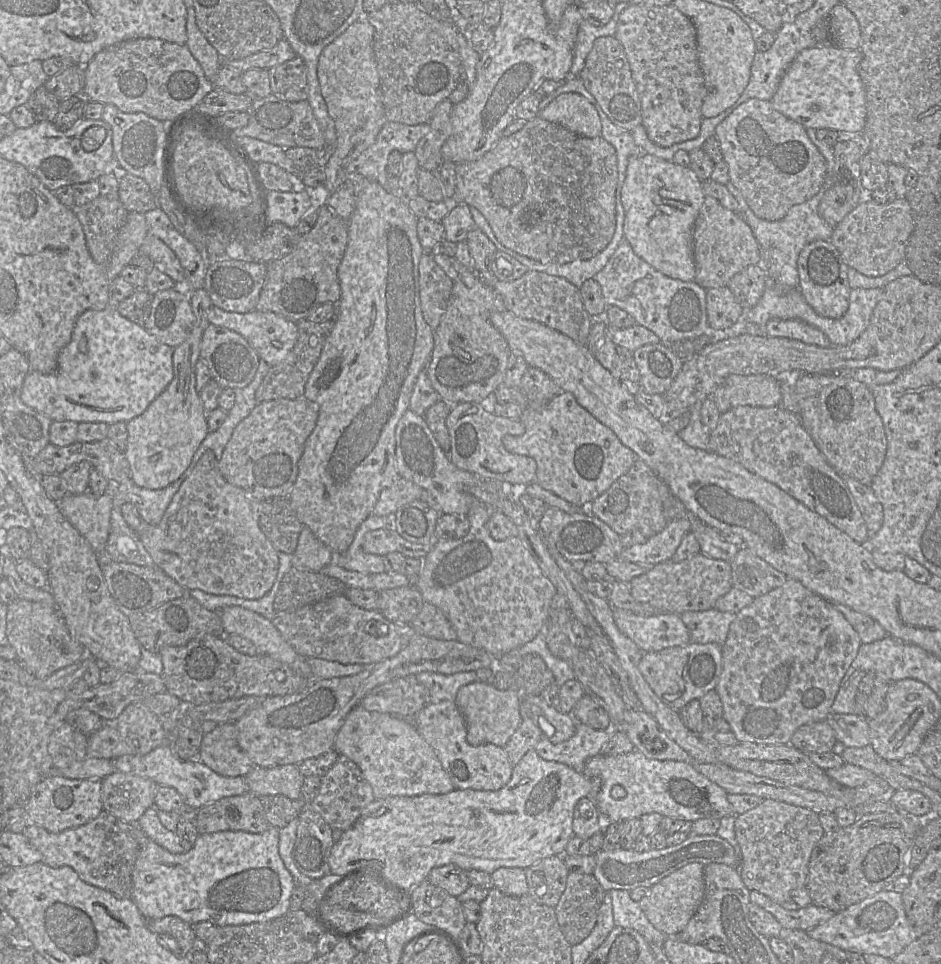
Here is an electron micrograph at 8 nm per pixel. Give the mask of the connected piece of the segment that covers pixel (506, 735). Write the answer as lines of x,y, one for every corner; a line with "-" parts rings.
479,681
460,687
454,703
465,720
467,742
472,746
491,743
504,748
522,721
520,702
521,695
515,688
499,690

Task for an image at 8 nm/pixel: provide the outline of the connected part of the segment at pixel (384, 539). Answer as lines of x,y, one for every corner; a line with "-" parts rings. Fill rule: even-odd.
379,529
366,534
363,550
366,553
386,556
391,552
399,552
406,558
424,559
432,545
421,545
407,541
396,531

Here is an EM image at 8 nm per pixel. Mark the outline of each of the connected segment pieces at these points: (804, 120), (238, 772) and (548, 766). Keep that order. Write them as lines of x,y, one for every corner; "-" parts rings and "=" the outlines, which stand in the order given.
831,43
802,50
783,75
771,100
775,110
806,129
834,129
842,136
861,136
866,124
866,95
858,74
860,49
846,50
=
235,722
218,724
210,733
204,734
198,760
216,774
229,778
245,776
253,767
250,759
239,746
=
532,749
513,767
510,781
504,787
496,791
454,789
446,794
422,794
412,797
395,796
375,799
364,808
355,824
350,829
342,832
339,839
333,844
329,855
329,872
330,874
340,875
348,871
371,871
371,873
378,876
384,883
396,888
399,892
410,894
416,885
427,879
428,874
433,868
447,864
454,864
465,871
475,869
488,873
492,873
500,867
527,868
543,858
553,855
562,856
565,853
566,846
574,835
573,816
575,805
581,798
588,797
591,791
592,783
582,773
577,773
563,763
546,761
538,755
536,749

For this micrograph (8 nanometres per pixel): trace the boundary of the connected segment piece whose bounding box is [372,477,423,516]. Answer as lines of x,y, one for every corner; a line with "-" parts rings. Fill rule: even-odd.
405,478
399,479
389,488
384,489
373,509
374,516
388,516
406,504
419,500
423,489

